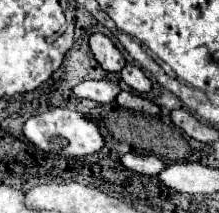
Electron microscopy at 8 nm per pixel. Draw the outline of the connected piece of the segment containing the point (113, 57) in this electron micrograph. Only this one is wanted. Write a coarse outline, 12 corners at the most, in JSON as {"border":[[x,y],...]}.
{"border":[[91,34],[89,48],[107,72],[119,72],[125,56],[105,34]]}

